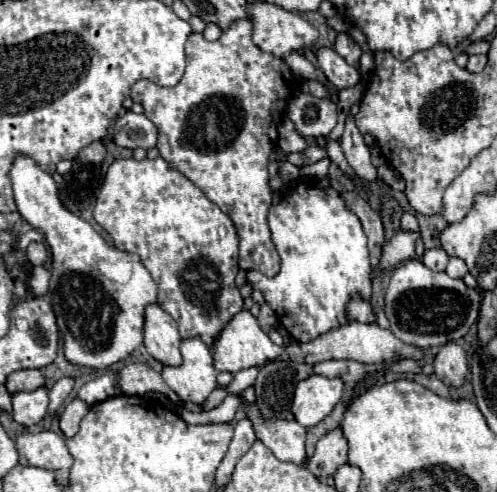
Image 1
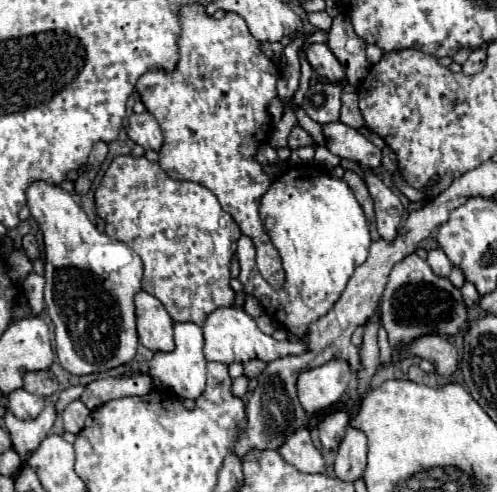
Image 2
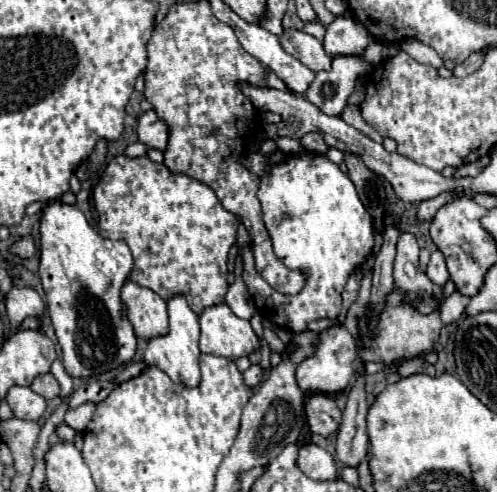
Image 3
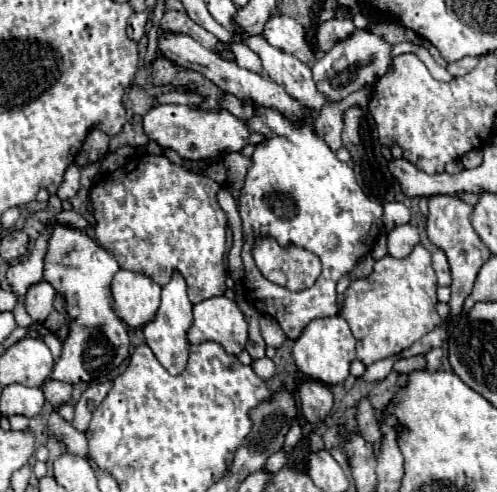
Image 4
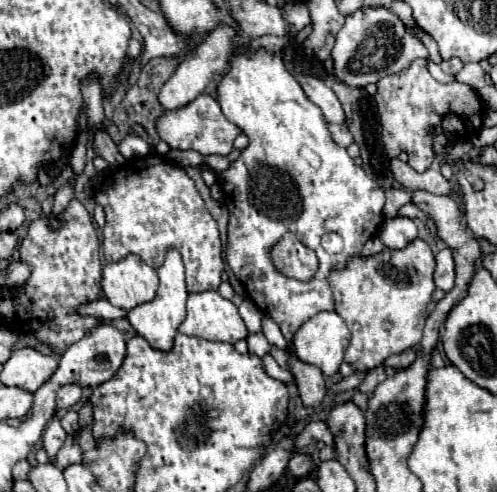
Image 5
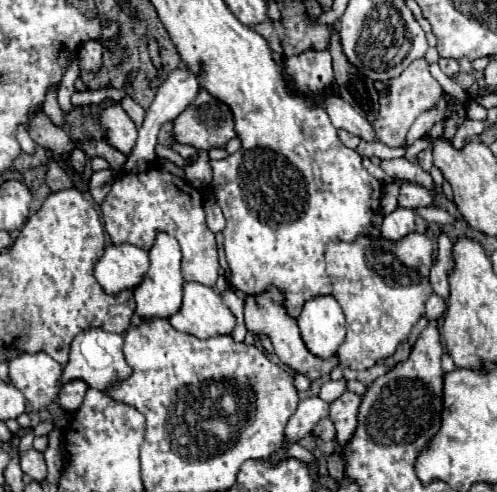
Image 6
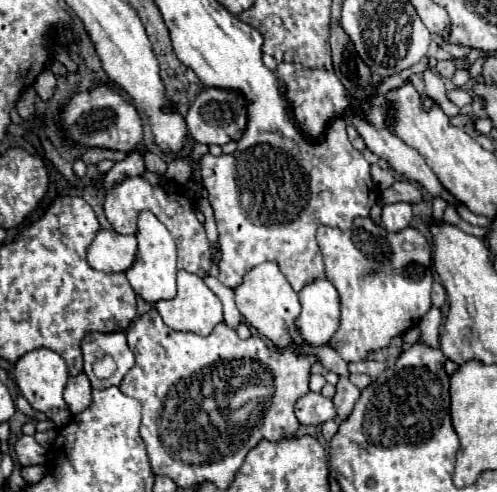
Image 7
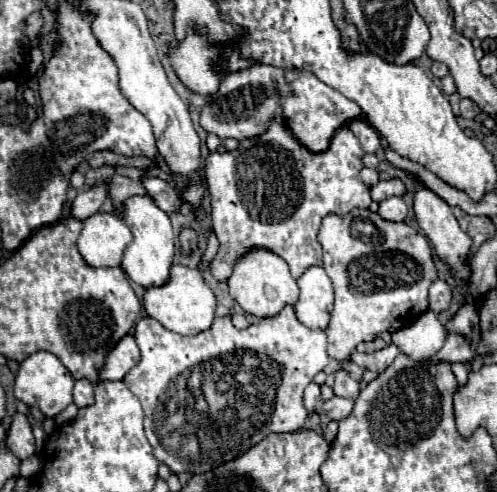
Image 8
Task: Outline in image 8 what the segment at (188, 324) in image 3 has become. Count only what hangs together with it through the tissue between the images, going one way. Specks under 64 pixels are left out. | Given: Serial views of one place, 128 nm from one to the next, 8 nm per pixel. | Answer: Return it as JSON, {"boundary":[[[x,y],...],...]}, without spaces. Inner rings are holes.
{"boundary":[[[136,194],[122,202],[120,216],[132,230],[132,242],[124,248],[124,254],[122,254],[124,272],[144,288],[164,284],[164,280],[168,280],[168,272],[174,258],[174,234],[172,234],[172,224],[168,214],[162,208],[158,208],[152,196]]]}

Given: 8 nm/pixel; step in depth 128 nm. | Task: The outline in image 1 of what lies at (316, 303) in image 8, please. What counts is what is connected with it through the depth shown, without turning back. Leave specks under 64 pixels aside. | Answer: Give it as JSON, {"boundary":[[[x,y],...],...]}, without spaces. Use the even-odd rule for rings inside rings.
{"boundary":[[[312,374],[296,386],[292,412],[302,426],[312,428],[332,412],[342,394],[344,382],[340,378]]]}

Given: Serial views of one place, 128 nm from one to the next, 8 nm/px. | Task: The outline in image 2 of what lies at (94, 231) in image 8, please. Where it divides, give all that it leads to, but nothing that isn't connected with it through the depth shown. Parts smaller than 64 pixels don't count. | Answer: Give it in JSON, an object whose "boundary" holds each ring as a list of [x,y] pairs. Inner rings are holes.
{"boundary":[[[140,290],[134,296],[138,340],[152,352],[170,352],[174,348],[172,318],[158,298]]]}

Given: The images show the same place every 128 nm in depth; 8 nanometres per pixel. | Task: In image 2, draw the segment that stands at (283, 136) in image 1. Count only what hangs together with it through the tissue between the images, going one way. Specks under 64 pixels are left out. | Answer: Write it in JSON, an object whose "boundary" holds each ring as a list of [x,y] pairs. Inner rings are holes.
{"boundary":[[[294,126],[294,128],[292,128],[292,134],[290,134],[290,138],[288,138],[288,146],[290,146],[290,148],[300,148],[300,146],[316,146],[316,144],[314,144],[312,136],[310,136],[304,128]]]}

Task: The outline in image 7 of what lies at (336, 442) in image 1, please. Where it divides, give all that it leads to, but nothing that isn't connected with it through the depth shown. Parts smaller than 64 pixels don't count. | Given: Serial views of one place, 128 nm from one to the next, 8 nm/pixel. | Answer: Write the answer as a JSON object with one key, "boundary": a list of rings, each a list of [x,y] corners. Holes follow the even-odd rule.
{"boundary":[[[262,262],[244,274],[244,280],[234,288],[236,304],[248,324],[252,324],[262,336],[274,344],[288,344],[288,332],[296,332],[296,340],[302,340],[296,328],[296,316],[300,314],[298,294],[292,290],[286,276],[276,262]],[[320,346],[316,348],[316,352],[320,352],[320,362],[328,368],[328,370],[334,370],[338,376],[350,376],[348,372],[348,364],[340,358],[340,354],[330,348],[330,346]]]}

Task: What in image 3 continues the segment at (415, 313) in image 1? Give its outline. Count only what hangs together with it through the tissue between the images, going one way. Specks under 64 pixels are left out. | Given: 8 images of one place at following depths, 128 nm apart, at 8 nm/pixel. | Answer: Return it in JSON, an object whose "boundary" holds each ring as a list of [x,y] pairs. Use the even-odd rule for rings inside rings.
{"boundary":[[[400,232],[396,244],[396,262],[394,262],[394,284],[400,290],[408,292],[408,300],[416,304],[422,312],[432,312],[444,300],[442,288],[432,284],[426,274],[418,270],[418,242],[410,232]]]}

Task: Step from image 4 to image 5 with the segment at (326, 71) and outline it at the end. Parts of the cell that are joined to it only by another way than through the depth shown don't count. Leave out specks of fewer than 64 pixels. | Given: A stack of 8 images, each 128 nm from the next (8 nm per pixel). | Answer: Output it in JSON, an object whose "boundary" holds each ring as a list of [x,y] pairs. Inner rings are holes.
{"boundary":[[[362,6],[354,14],[346,16],[346,24],[336,36],[336,44],[332,50],[332,70],[338,80],[346,84],[356,84],[356,88],[366,84],[376,84],[380,78],[406,70],[412,60],[428,58],[428,50],[418,36],[410,32],[402,20],[384,6]]]}

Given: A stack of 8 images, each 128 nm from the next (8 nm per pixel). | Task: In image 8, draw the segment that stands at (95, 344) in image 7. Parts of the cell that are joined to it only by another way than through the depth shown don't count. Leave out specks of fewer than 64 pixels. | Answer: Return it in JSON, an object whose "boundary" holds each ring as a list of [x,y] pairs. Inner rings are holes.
{"boundary":[[[124,336],[120,344],[108,354],[100,380],[122,380],[140,362],[140,350],[134,336]]]}

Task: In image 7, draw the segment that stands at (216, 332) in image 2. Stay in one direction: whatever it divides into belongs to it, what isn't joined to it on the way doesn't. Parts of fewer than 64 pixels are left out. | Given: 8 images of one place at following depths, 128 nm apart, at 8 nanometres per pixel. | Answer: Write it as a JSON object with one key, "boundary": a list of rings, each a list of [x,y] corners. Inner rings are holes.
{"boundary":[[[180,270],[178,272],[178,294],[172,300],[158,300],[154,304],[158,314],[162,316],[164,324],[172,330],[180,332],[192,332],[200,336],[208,336],[212,328],[222,320],[222,302],[220,298],[204,284],[204,280],[198,274]]]}

